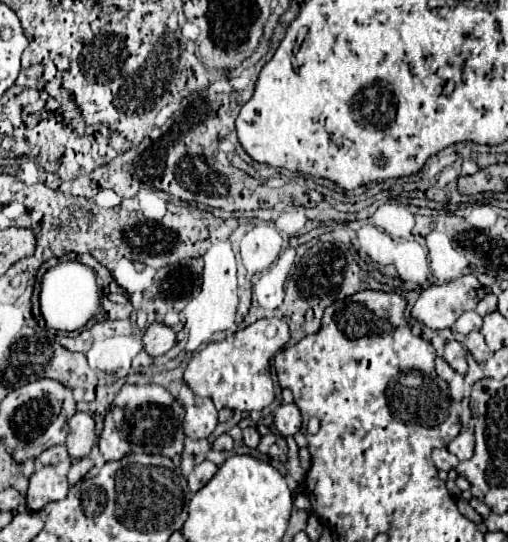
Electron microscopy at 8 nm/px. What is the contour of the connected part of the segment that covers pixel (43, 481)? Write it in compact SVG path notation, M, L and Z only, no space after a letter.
M43 467L35 471L29 479L29 489L25 497L27 507L31 511L41 511L47 503L65 499L67 489L69 489L69 483L65 477L57 475L53 467Z

